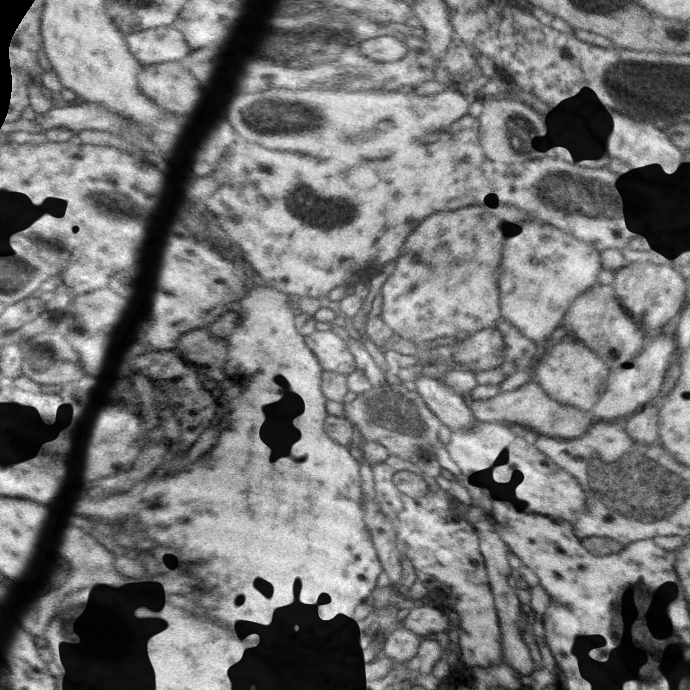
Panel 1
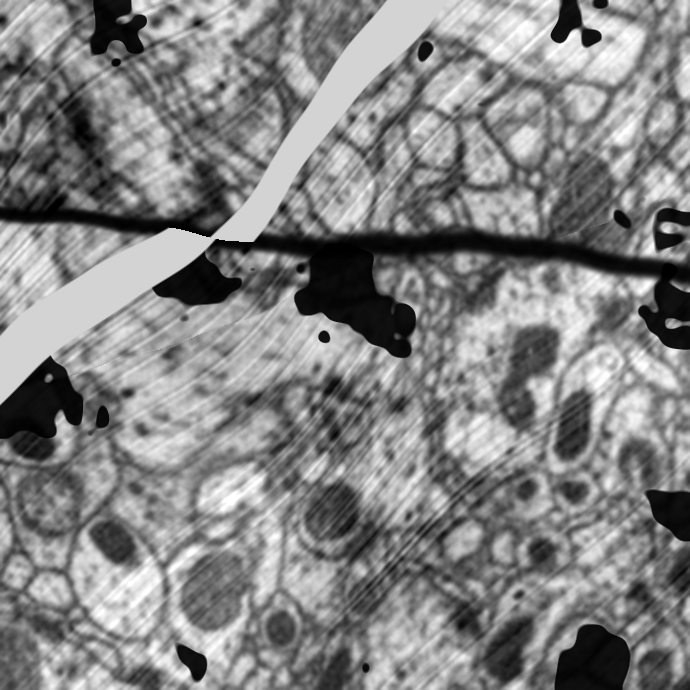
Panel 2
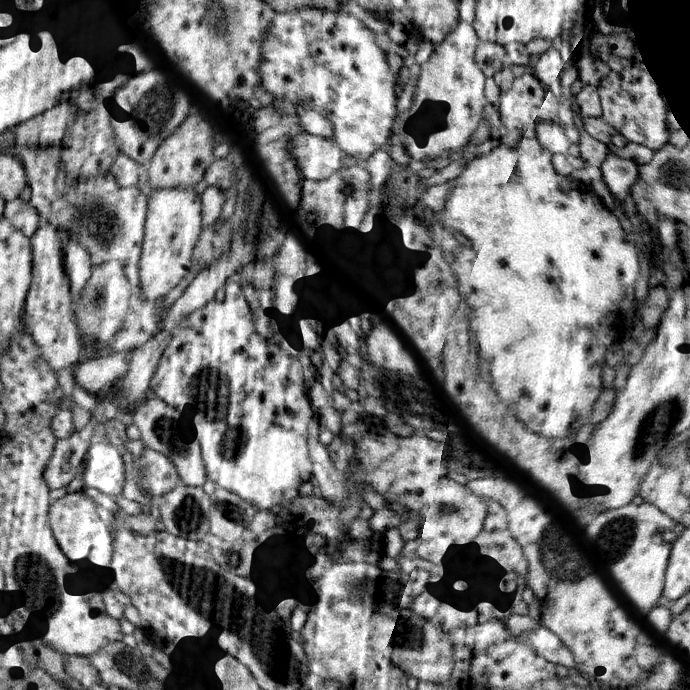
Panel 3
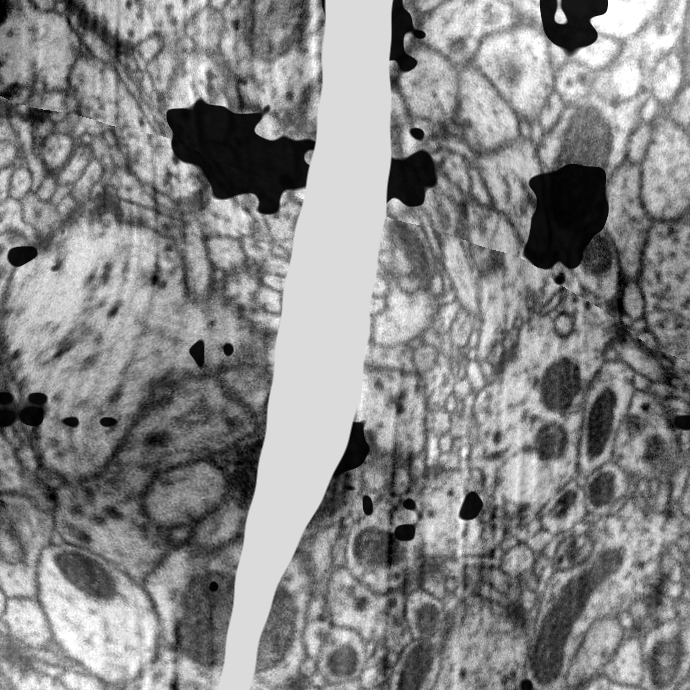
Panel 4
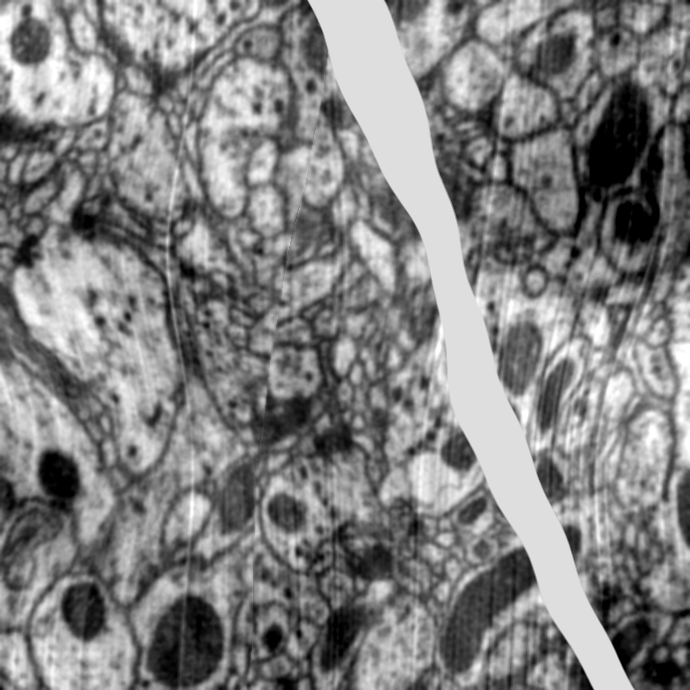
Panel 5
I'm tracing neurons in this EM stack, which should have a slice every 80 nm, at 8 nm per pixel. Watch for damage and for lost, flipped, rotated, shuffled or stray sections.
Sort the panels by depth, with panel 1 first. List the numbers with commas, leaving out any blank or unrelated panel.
1, 2, 4, 5, 3

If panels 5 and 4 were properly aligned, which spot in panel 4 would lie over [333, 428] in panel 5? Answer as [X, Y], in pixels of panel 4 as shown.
[433, 461]

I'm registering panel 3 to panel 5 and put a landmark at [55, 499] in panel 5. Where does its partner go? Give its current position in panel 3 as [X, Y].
[675, 432]

